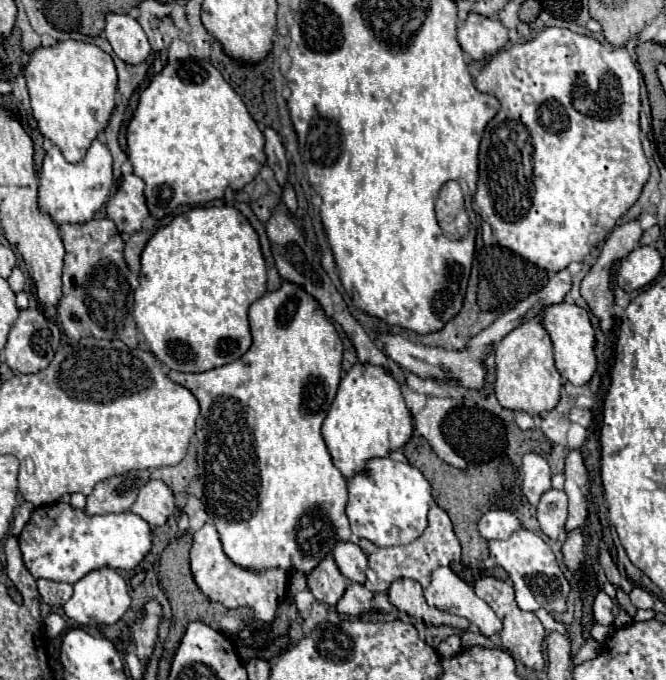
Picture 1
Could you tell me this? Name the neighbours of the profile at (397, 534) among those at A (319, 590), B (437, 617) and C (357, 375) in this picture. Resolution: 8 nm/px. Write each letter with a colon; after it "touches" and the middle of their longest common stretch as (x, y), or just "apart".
A: apart
B: apart
C: touches (374, 458)

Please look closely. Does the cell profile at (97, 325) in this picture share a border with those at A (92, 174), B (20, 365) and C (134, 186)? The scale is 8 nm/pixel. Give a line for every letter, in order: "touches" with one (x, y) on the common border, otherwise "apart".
A: touches (76, 224)
B: touches (59, 325)
C: touches (114, 223)

